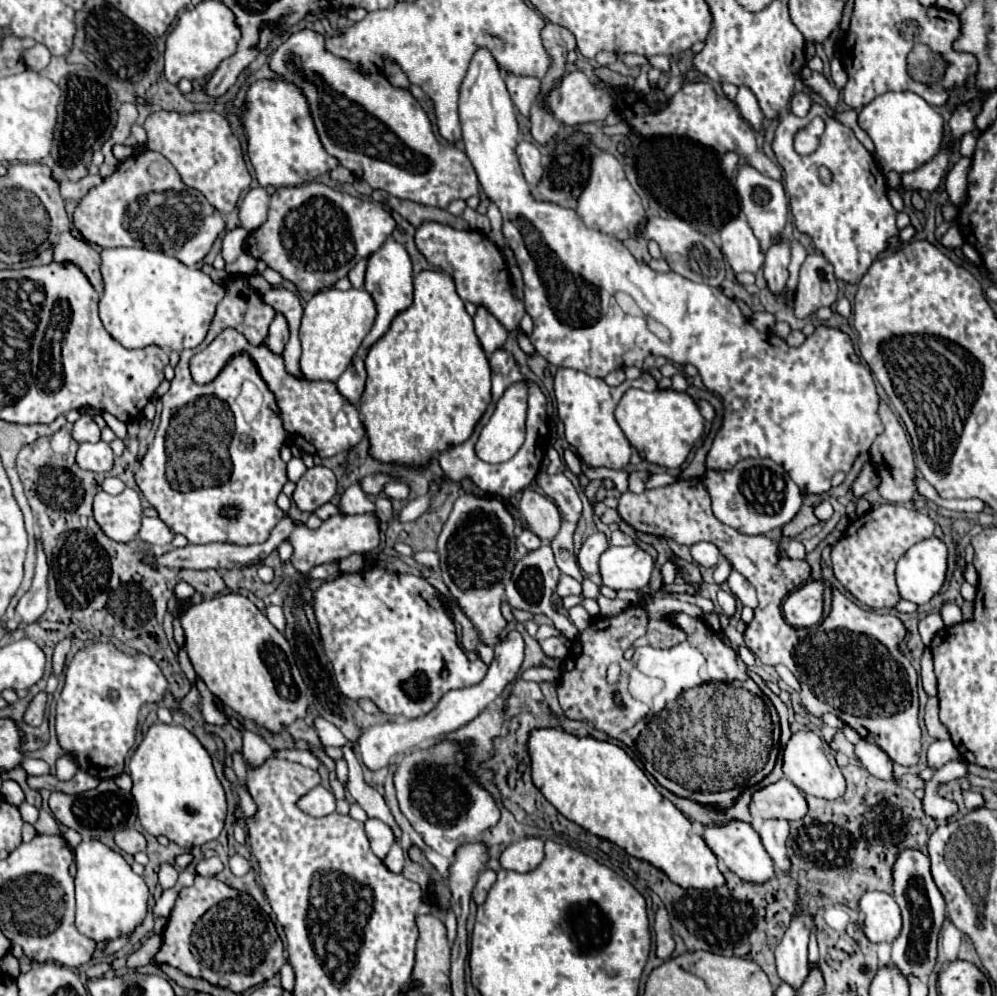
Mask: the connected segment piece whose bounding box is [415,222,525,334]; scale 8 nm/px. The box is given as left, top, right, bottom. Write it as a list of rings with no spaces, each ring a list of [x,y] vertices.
[[[423,222],[415,232],[415,244],[431,266],[453,278],[461,300],[483,304],[511,334],[515,332],[525,308],[523,302],[513,296],[509,270],[495,242],[479,230],[455,230],[439,222]]]

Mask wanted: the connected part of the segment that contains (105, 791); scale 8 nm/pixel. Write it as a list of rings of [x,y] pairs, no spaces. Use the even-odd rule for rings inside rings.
[[[103,780],[95,790],[87,790],[75,796],[65,792],[53,792],[49,798],[49,808],[57,822],[61,822],[67,828],[73,828],[83,838],[115,836],[119,830],[133,828],[137,822],[137,808],[131,792],[119,790],[113,780]]]

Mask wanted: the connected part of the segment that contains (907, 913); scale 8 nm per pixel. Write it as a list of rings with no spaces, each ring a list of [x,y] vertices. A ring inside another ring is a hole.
[[[911,848],[901,850],[893,864],[893,892],[895,892],[895,902],[899,904],[903,914],[903,930],[893,940],[891,962],[903,972],[903,976],[915,974],[925,980],[935,966],[937,934],[945,918],[945,900],[931,878],[929,856]]]

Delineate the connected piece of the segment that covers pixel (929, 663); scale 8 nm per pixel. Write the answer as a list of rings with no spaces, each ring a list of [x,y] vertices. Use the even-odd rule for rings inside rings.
[[[927,648],[927,650],[923,652],[920,666],[921,666],[920,677],[923,688],[925,688],[925,692],[927,692],[929,696],[936,695],[937,678],[934,673],[934,666],[930,648]]]

